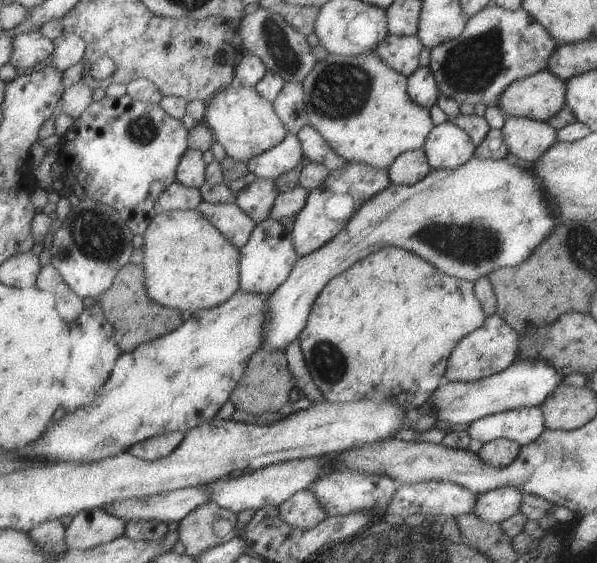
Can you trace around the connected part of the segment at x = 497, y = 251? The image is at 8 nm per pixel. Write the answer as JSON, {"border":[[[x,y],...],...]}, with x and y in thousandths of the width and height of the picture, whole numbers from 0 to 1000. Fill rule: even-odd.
{"border":[[[789,277],[782,284],[781,291],[774,295],[765,295],[759,300],[737,300],[737,302],[720,302],[707,320],[702,320],[697,327],[692,329],[662,329],[653,325],[648,334],[638,337],[633,345],[628,345],[623,352],[618,352],[610,362],[601,366],[601,371],[593,377],[593,380],[585,387],[578,403],[563,417],[558,419],[556,426],[551,426],[543,437],[538,437],[533,444],[521,448],[508,456],[499,456],[496,465],[487,476],[487,485],[481,490],[481,496],[462,513],[451,522],[451,529],[444,533],[444,572],[437,579],[437,616],[451,618],[451,622],[474,623],[481,616],[481,611],[491,607],[501,597],[501,590],[511,583],[514,575],[514,561],[518,561],[518,551],[524,544],[534,519],[544,510],[544,504],[586,476],[598,465],[598,462],[606,462],[615,451],[635,444],[635,440],[658,437],[663,440],[672,440],[673,444],[688,448],[697,455],[702,455],[707,462],[719,465],[727,476],[732,476],[737,483],[742,483],[749,490],[759,494],[782,497],[789,503],[802,497],[802,494],[816,492],[826,480],[839,474],[859,474],[866,469],[873,469],[876,462],[883,462],[893,444],[903,437],[920,419],[920,412],[926,412],[933,391],[930,380],[923,380],[926,369],[920,369],[920,352],[916,345],[910,341],[906,327],[899,323],[899,313],[891,313],[891,302],[883,302],[878,298],[864,297],[861,290],[854,290],[848,281],[834,284],[812,284],[812,281],[799,281],[799,277]]]}

